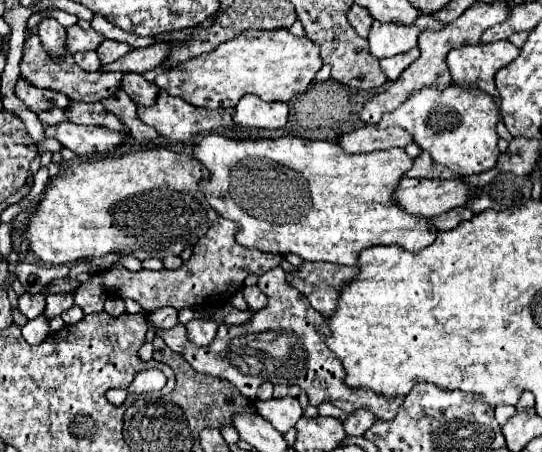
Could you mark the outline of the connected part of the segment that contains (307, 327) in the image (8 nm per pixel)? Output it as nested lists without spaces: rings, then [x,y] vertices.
[[[274,267],[272,271],[264,273],[258,279],[258,287],[266,293],[268,307],[258,311],[252,321],[240,327],[219,324],[218,335],[208,347],[196,347],[194,343],[188,343],[188,331],[182,323],[172,329],[158,331],[158,335],[174,353],[182,355],[194,371],[228,379],[250,401],[254,401],[260,383],[270,381],[274,385],[298,385],[314,407],[320,403],[332,403],[346,413],[368,407],[368,411],[372,411],[378,419],[388,421],[396,417],[402,397],[386,401],[382,395],[376,395],[376,391],[364,391],[364,387],[352,389],[344,383],[344,367],[340,359],[332,355],[324,343],[324,335],[316,331],[316,327],[324,327],[324,331],[328,331],[328,323],[324,323],[322,315],[312,309],[300,291],[288,285],[282,267]]]

